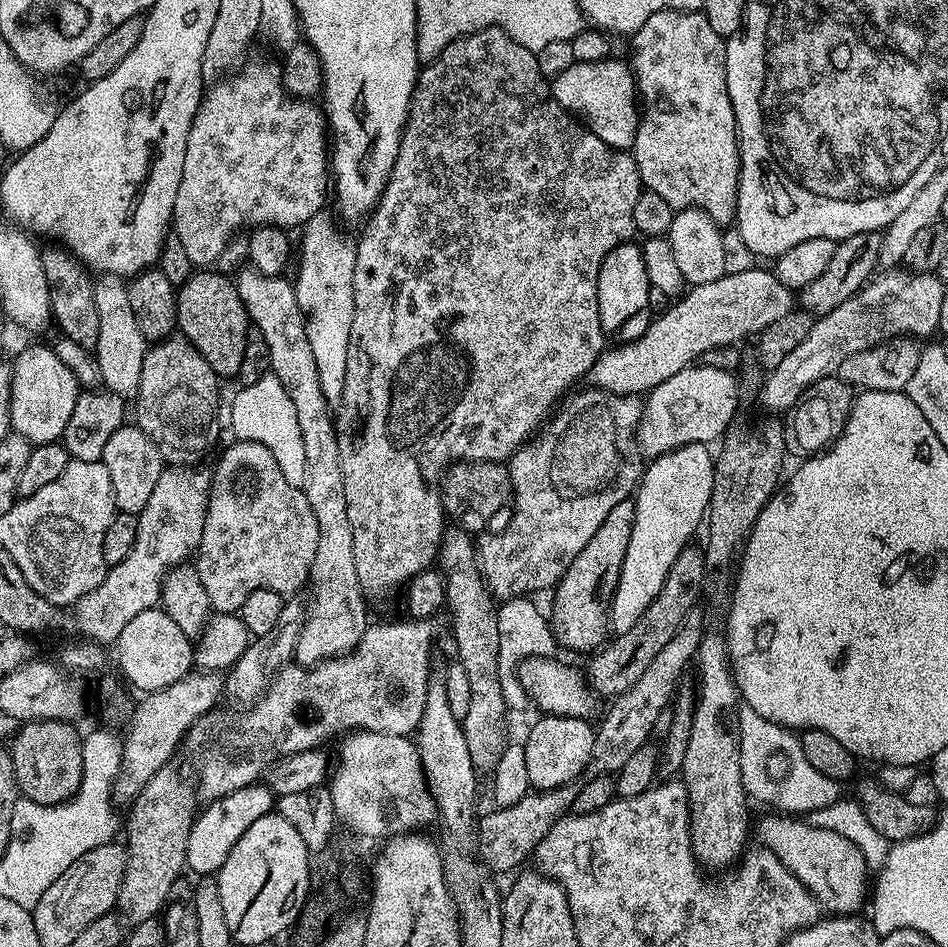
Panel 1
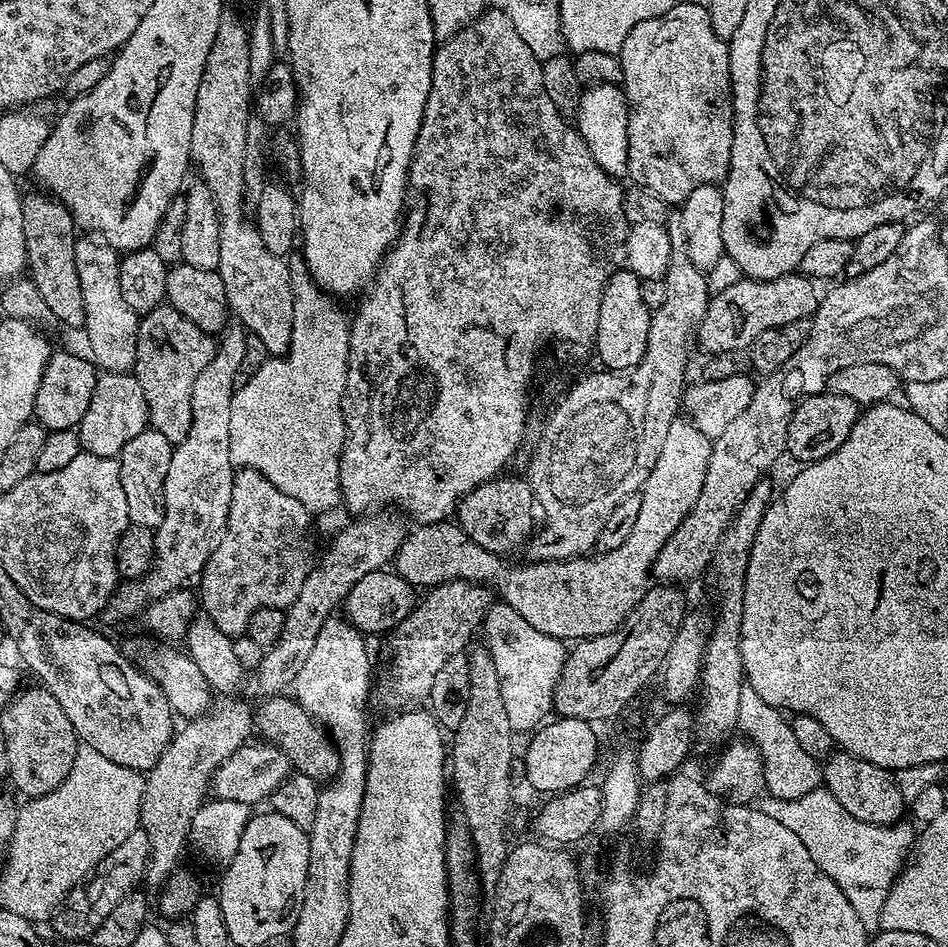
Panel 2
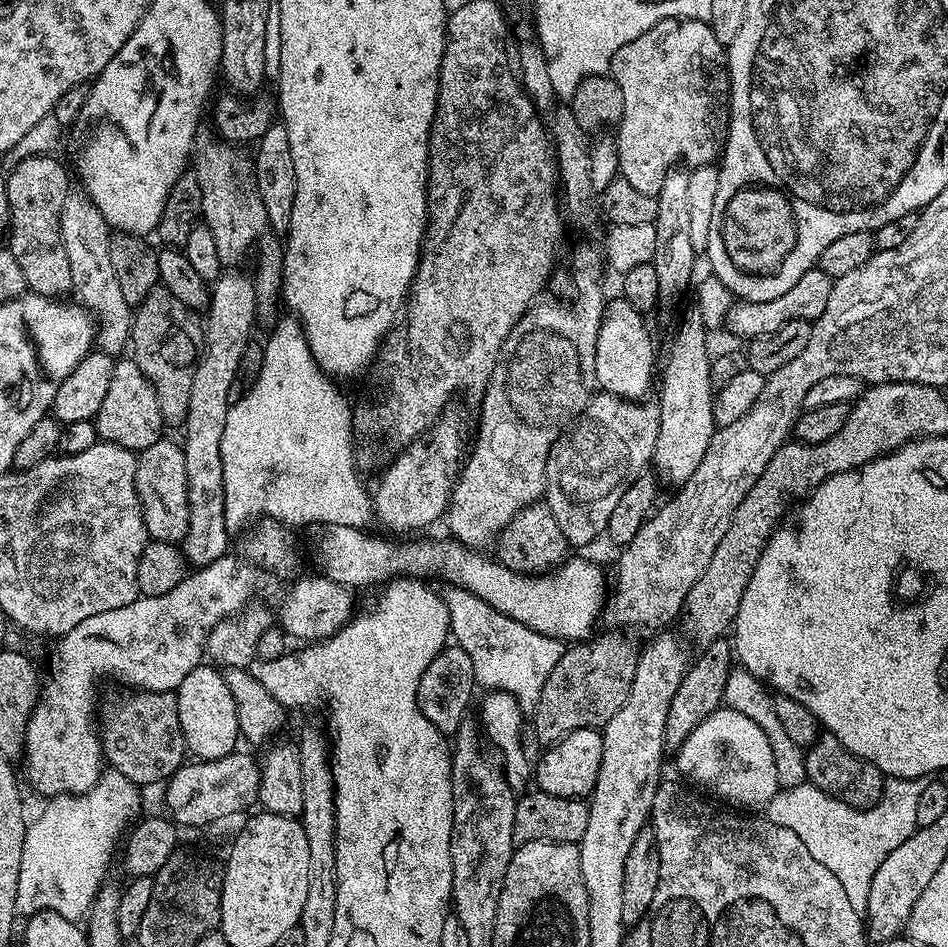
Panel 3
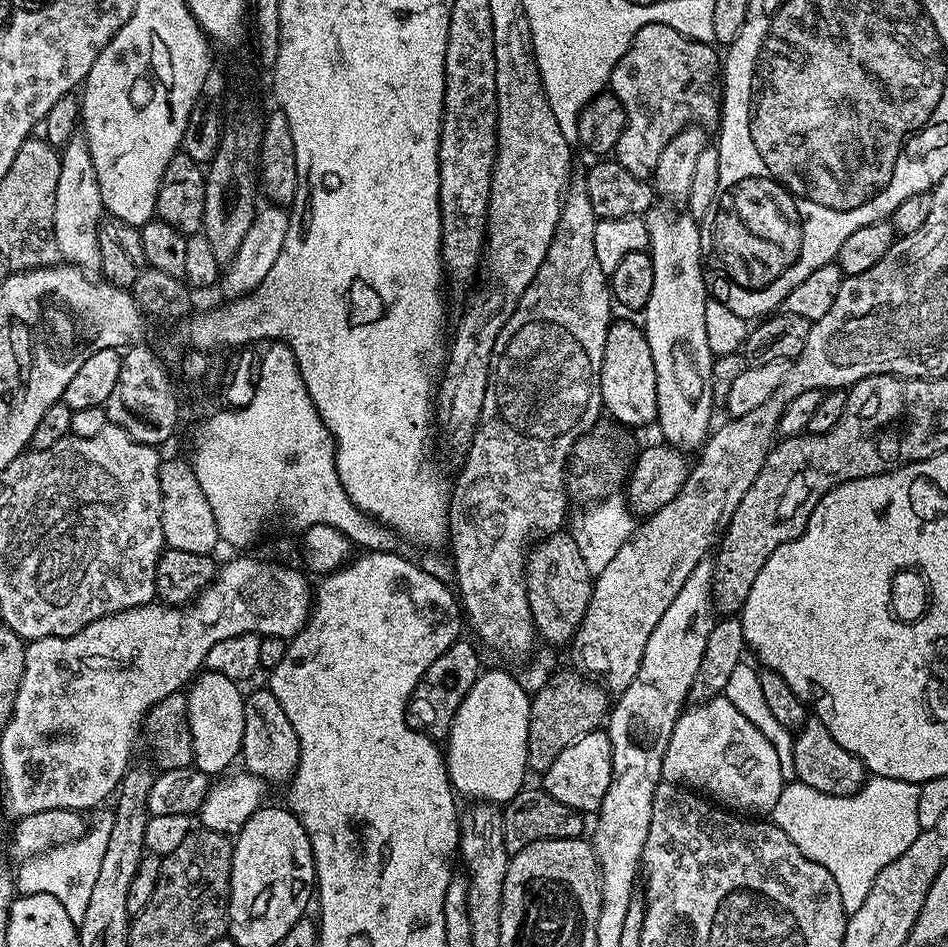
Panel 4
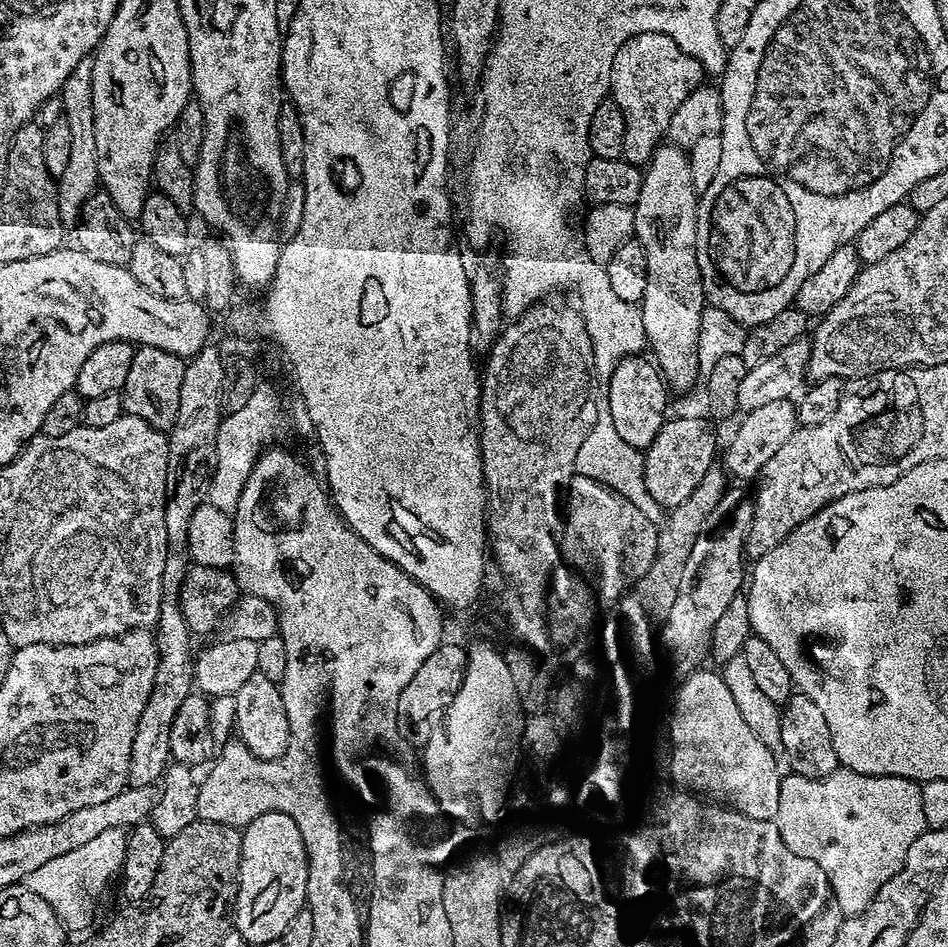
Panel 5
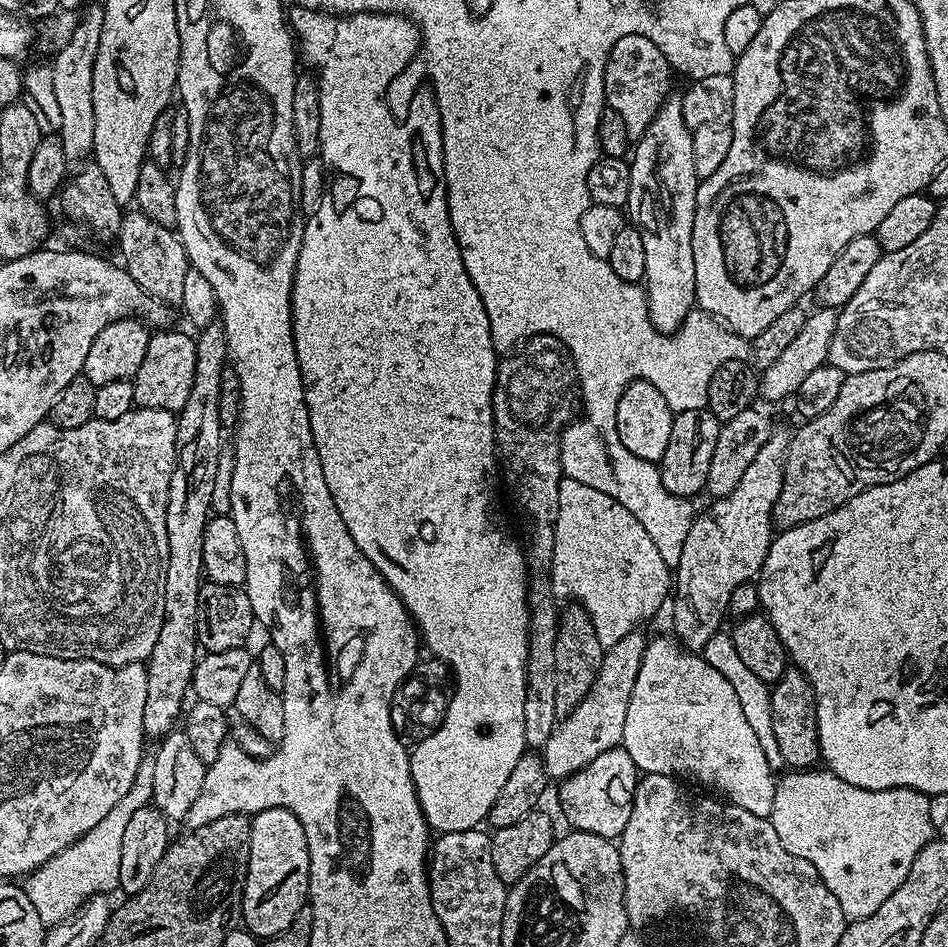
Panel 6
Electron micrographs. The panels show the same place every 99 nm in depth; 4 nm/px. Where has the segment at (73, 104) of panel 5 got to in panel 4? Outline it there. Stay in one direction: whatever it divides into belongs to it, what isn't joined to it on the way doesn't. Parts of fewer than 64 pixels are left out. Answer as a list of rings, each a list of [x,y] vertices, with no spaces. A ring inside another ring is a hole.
[[[77,134],[68,139],[60,152],[60,169],[58,170],[58,190],[54,190],[54,238],[58,238],[58,250],[61,261],[77,268],[96,270],[100,266],[98,234],[100,222],[106,216],[106,192],[102,180],[96,177],[97,157],[88,149],[88,139]]]

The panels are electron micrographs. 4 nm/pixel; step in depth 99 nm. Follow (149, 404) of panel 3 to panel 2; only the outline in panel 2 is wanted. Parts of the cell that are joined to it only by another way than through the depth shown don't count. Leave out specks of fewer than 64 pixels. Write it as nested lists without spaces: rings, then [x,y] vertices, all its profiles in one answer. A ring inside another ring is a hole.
[[[101,371],[96,378],[94,394],[90,394],[90,406],[82,414],[78,425],[81,449],[95,456],[119,457],[130,438],[142,434],[149,427],[146,397],[132,372]]]

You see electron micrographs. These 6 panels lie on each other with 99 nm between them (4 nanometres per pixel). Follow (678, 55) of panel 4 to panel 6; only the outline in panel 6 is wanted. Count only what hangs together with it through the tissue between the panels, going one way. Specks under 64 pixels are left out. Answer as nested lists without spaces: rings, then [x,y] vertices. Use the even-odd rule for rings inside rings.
[[[626,34],[626,38],[618,38],[610,50],[610,58],[606,58],[604,98],[607,107],[618,110],[622,122],[626,126],[626,134],[630,138],[643,136],[645,130],[654,122],[658,110],[669,99],[672,88],[674,69],[668,59],[642,34]]]

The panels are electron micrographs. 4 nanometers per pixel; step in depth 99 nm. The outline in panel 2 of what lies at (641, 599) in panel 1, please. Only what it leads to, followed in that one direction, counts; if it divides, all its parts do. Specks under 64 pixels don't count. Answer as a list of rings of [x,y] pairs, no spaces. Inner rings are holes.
[[[677,418],[666,433],[658,462],[650,470],[646,490],[640,492],[642,510],[634,530],[622,546],[601,554],[585,554],[573,560],[537,560],[521,568],[507,568],[495,552],[478,546],[455,522],[421,524],[405,535],[396,551],[394,571],[414,586],[427,590],[447,580],[466,580],[483,584],[509,604],[534,630],[565,642],[610,634],[631,614],[650,587],[652,563],[662,546],[678,530],[682,518],[694,506],[692,500],[692,430],[687,418]],[[600,555],[600,556],[596,556]],[[649,580],[649,581],[648,581]],[[421,584],[421,585],[420,585]],[[500,595],[500,596],[499,596]],[[573,639],[573,640],[572,640]],[[572,640],[572,641],[571,641]]]

